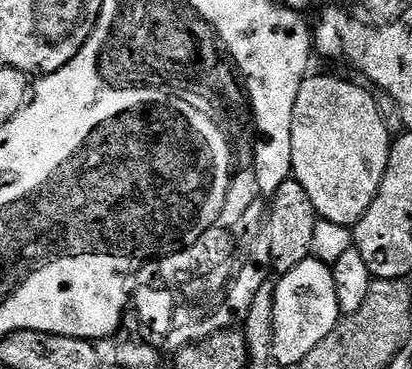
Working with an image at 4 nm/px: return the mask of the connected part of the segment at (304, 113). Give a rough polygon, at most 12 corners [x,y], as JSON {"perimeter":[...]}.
{"perimeter":[[302,82],[291,171],[319,219],[356,226],[392,135],[374,94]]}

